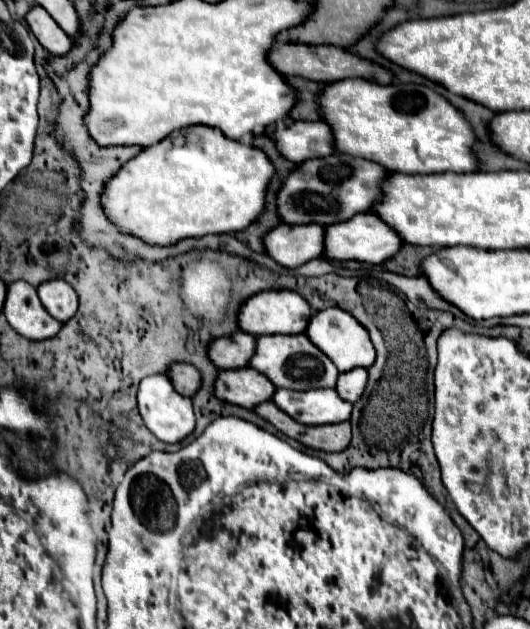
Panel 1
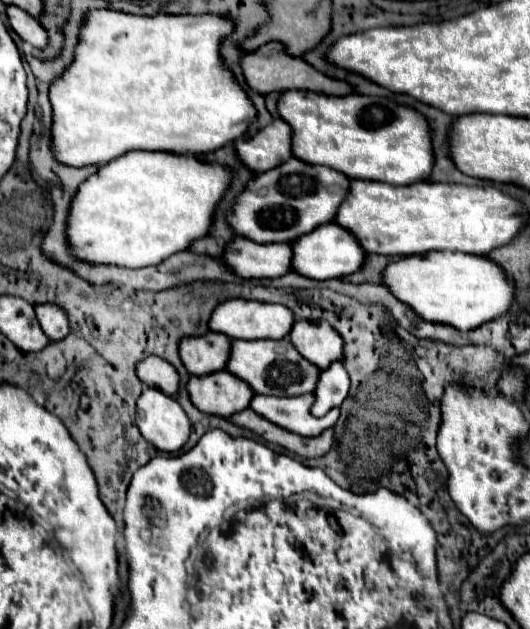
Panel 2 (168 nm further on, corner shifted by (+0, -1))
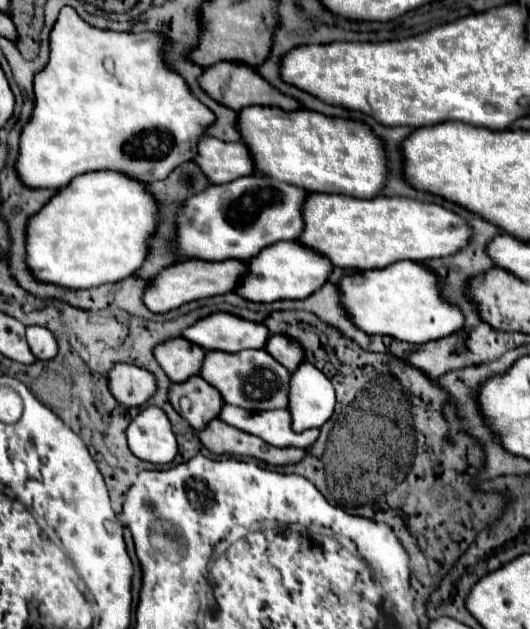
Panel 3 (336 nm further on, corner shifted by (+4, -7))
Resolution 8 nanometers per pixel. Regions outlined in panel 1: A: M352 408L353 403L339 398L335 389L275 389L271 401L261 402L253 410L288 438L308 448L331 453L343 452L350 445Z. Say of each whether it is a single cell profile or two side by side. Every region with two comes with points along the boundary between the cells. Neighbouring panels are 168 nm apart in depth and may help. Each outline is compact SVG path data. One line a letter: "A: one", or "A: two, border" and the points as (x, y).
A: two, border (270, 401), (295, 421), (300, 421), (305, 425), (349, 421)

